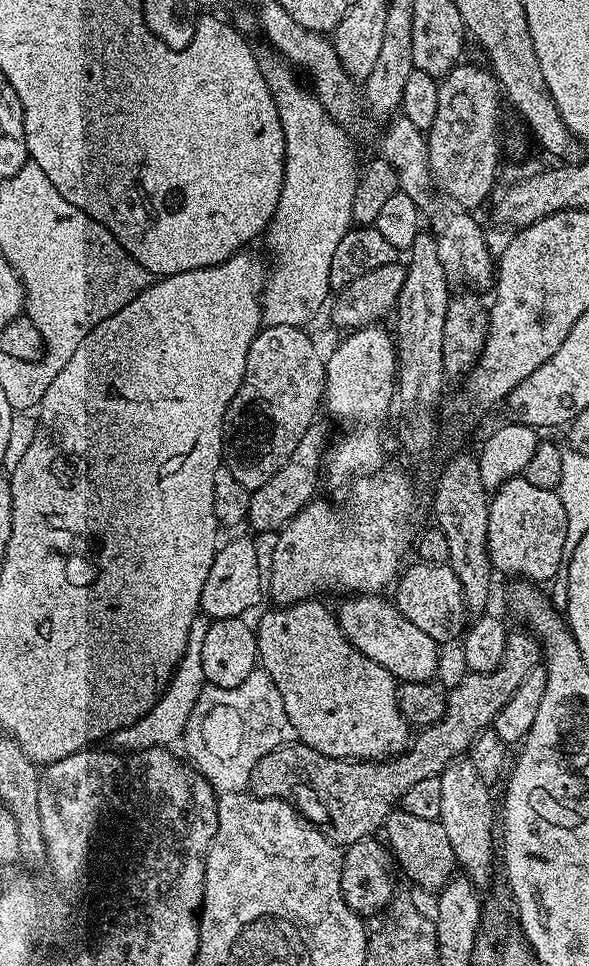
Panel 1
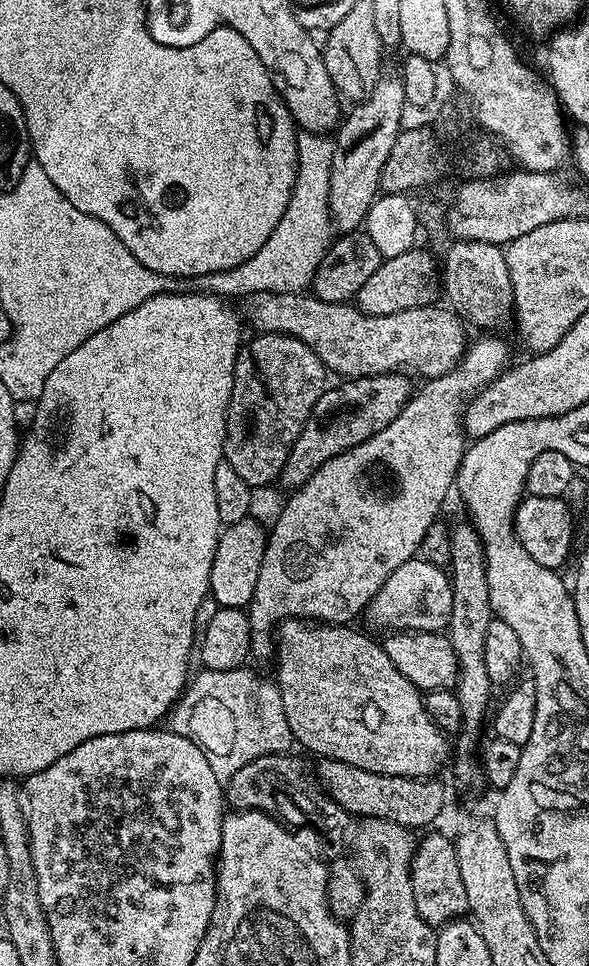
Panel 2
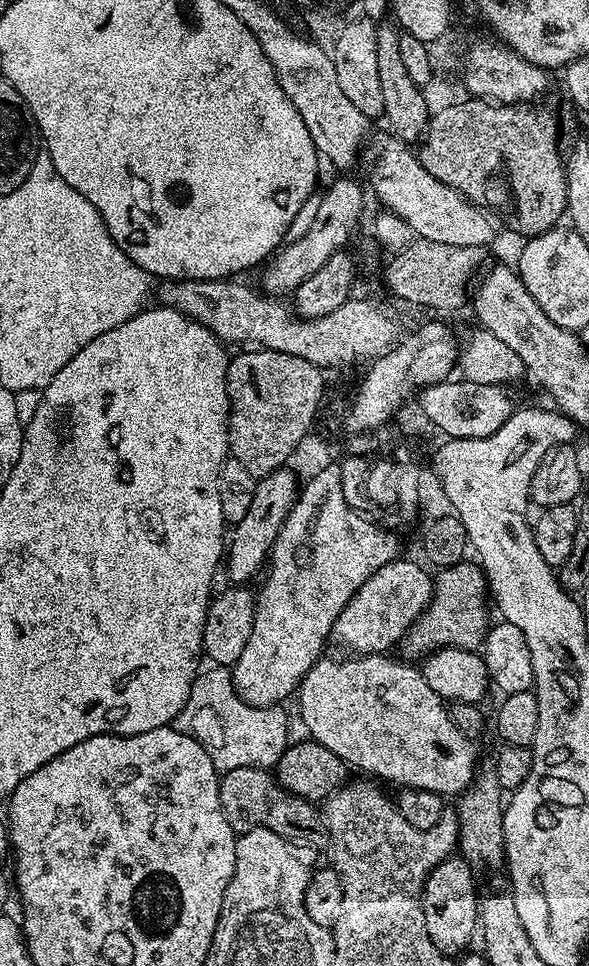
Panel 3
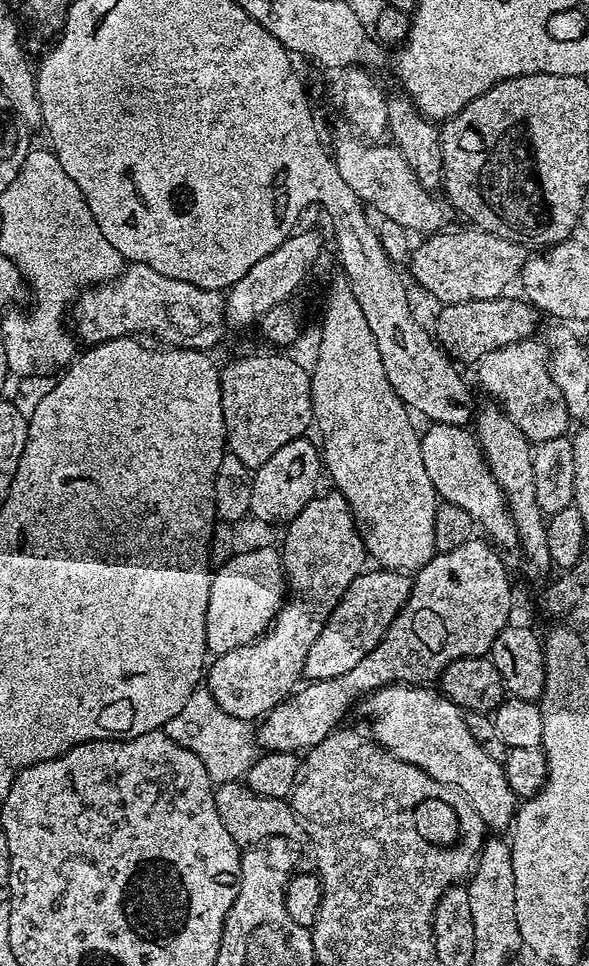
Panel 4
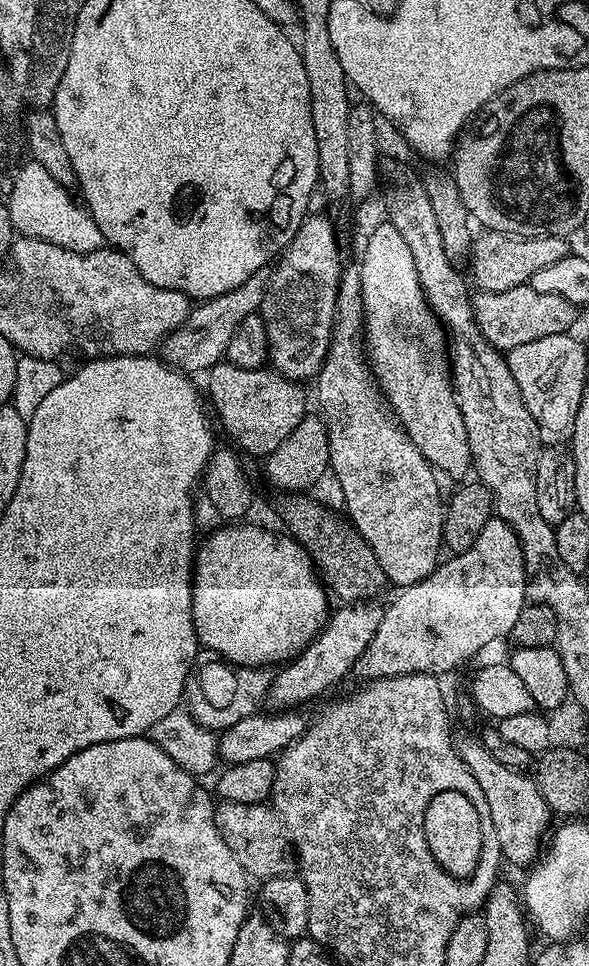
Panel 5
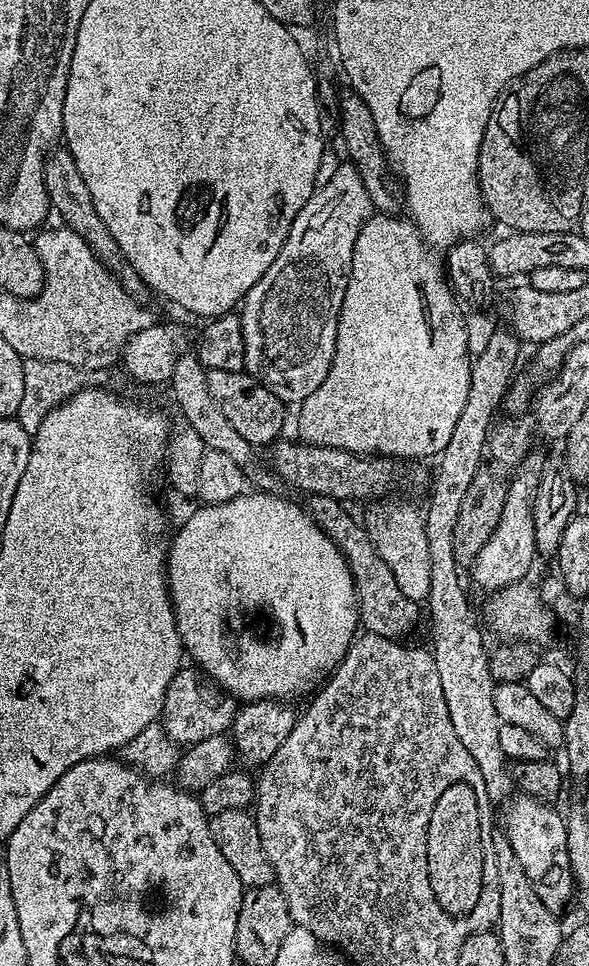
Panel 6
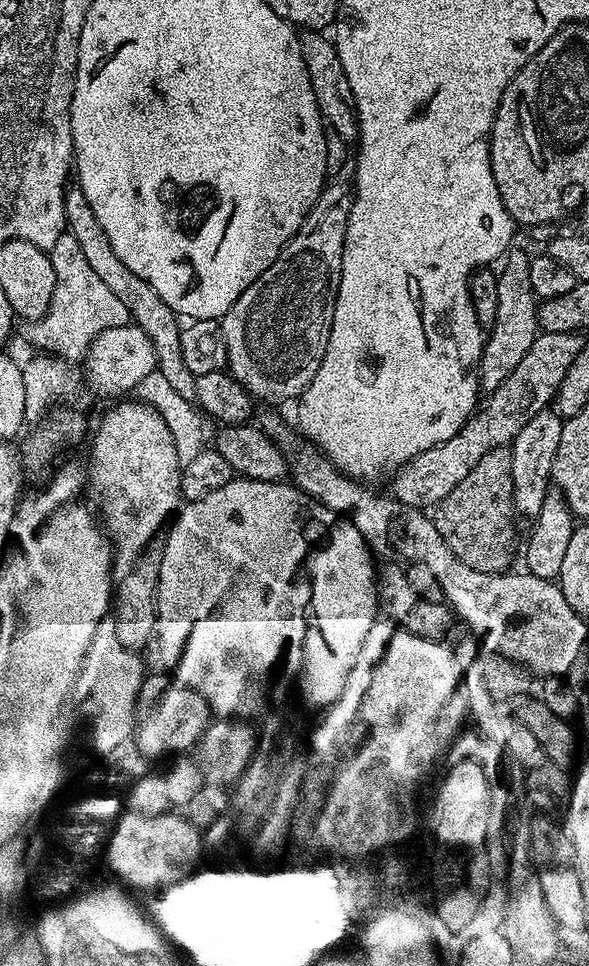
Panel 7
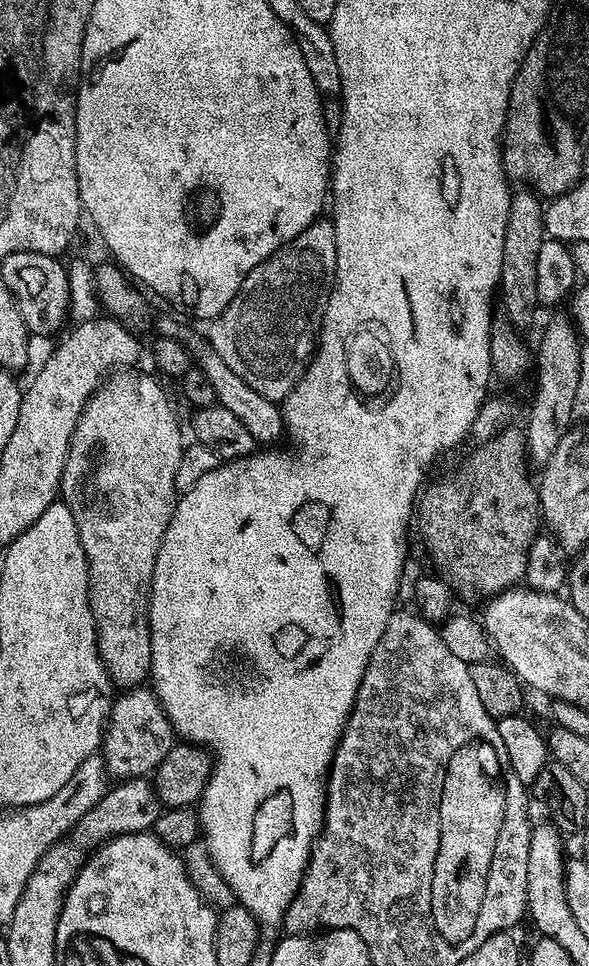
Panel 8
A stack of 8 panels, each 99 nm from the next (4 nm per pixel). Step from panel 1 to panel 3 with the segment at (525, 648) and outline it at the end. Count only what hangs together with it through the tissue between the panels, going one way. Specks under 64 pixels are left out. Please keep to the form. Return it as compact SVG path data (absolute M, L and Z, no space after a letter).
M235 768L220 778L222 810L234 830L265 828L286 841L305 840L308 844L328 844L328 834L317 805L286 791L267 768Z

